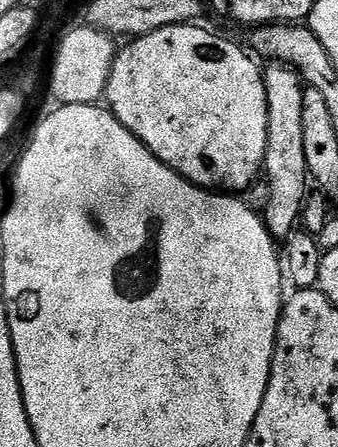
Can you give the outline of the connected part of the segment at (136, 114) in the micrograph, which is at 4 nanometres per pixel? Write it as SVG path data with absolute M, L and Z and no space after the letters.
M199 23L170 25L128 40L124 44L127 46L115 54L105 101L115 118L157 160L185 180L212 191L247 189L258 173L260 176L267 150L269 111L264 70L242 44L234 45L201 26Z

